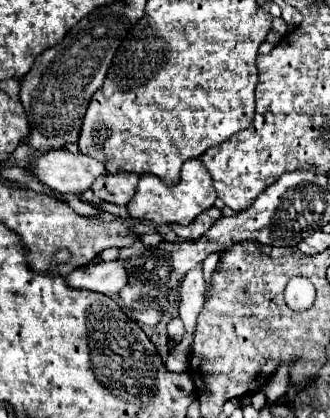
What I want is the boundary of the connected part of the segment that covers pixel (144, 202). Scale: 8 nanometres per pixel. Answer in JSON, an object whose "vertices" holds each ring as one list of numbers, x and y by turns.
{"vertices":[[188,159,182,165,182,179,178,185,174,187,166,187,166,183,160,181,160,177,154,177,152,173,146,173,140,177,136,195,132,197,130,205,128,205,128,213,130,217,136,219,148,219,154,223,180,223,180,225,188,225,190,221,196,219,198,213,202,213,204,209,212,207,216,201,216,193,214,193,214,185,212,185,212,177,206,171,206,165,202,163,202,159]]}

